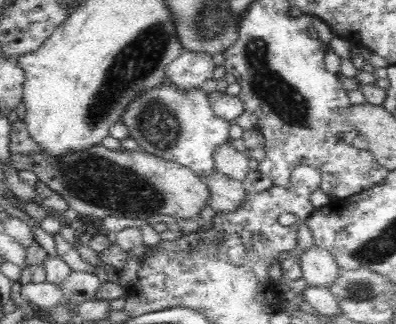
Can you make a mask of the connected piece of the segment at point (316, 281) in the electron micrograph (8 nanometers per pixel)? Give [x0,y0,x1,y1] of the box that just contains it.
[300,245,340,288]

